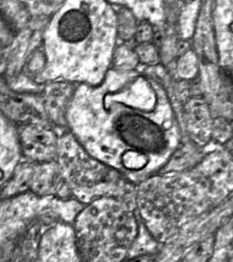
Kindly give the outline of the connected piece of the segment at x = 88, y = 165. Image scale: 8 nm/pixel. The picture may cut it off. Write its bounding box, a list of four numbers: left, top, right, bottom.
[55,130,137,212]

